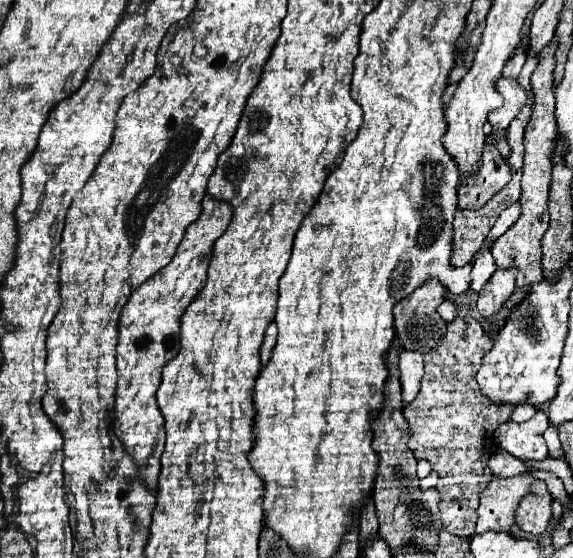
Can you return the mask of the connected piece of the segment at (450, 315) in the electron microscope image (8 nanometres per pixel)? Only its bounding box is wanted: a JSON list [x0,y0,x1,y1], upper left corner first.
[438,300,458,322]

